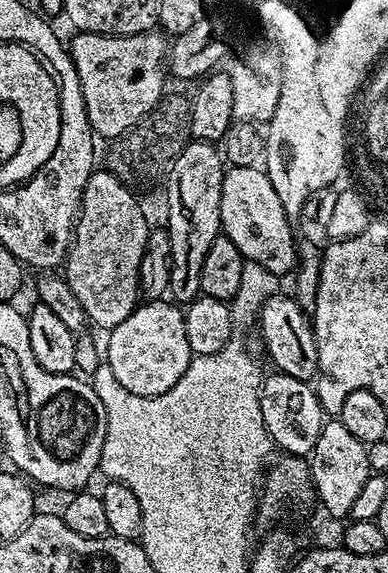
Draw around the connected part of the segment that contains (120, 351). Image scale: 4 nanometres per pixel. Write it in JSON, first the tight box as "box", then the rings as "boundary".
{"box":[105,300,193,398],"boundary":[[[147,300],[136,305],[135,311],[114,326],[106,338],[105,364],[113,372],[117,384],[146,398],[169,392],[169,388],[185,376],[185,368],[189,368],[193,357],[189,339],[185,337],[183,310],[167,300]]]}

